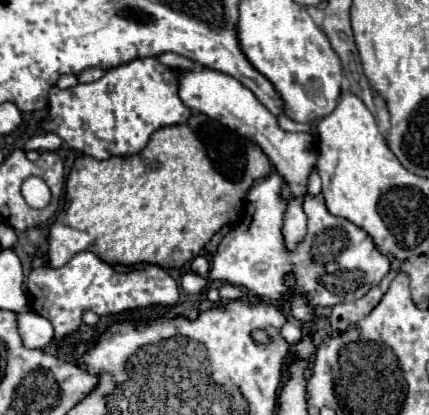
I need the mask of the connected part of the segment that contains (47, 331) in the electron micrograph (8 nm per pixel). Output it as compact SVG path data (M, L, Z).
M33 311L17 313L17 331L27 349L43 349L53 341L53 325Z

